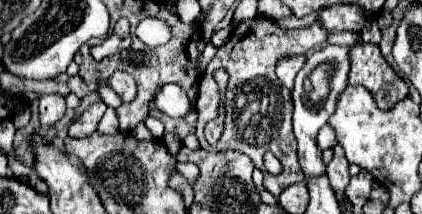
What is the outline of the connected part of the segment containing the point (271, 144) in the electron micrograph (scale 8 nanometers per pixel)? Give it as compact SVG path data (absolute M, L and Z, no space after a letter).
M255 17L245 23L241 23L229 37L229 41L217 51L217 55L211 59L209 67L225 69L229 73L229 85L225 91L225 131L217 145L209 145L201 133L197 133L199 143L207 151L241 151L251 157L253 165L261 171L265 171L263 155L267 151L273 151L273 155L283 163L283 173L273 177L263 173L263 185L265 189L279 197L281 191L293 183L299 183L305 179L299 161L297 161L297 143L291 129L291 91L281 87L281 81L275 75L275 65L283 57L303 55L311 51L313 47L319 47L327 37L327 31L321 29L317 23L305 27L305 29L281 29L271 19Z

